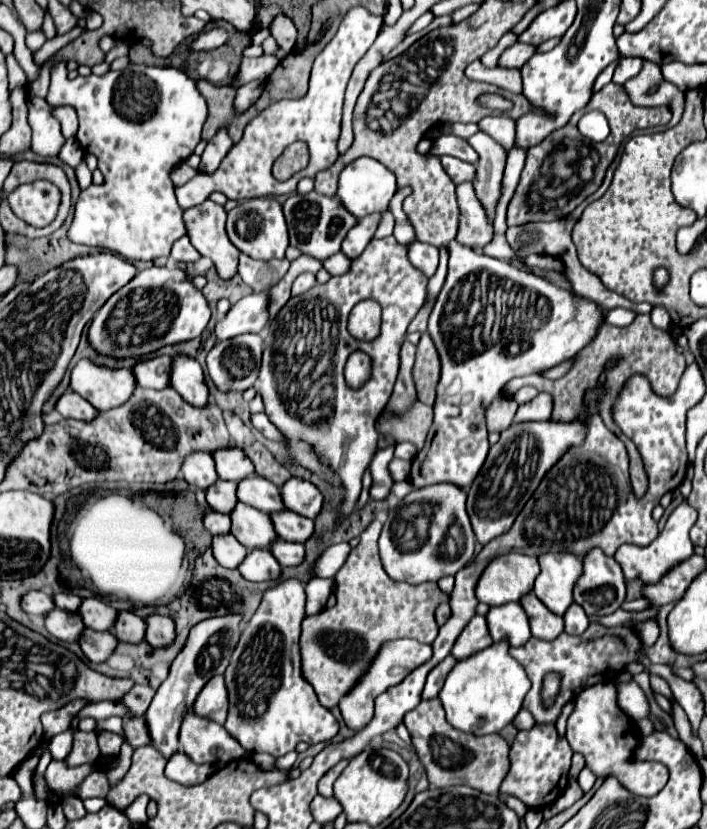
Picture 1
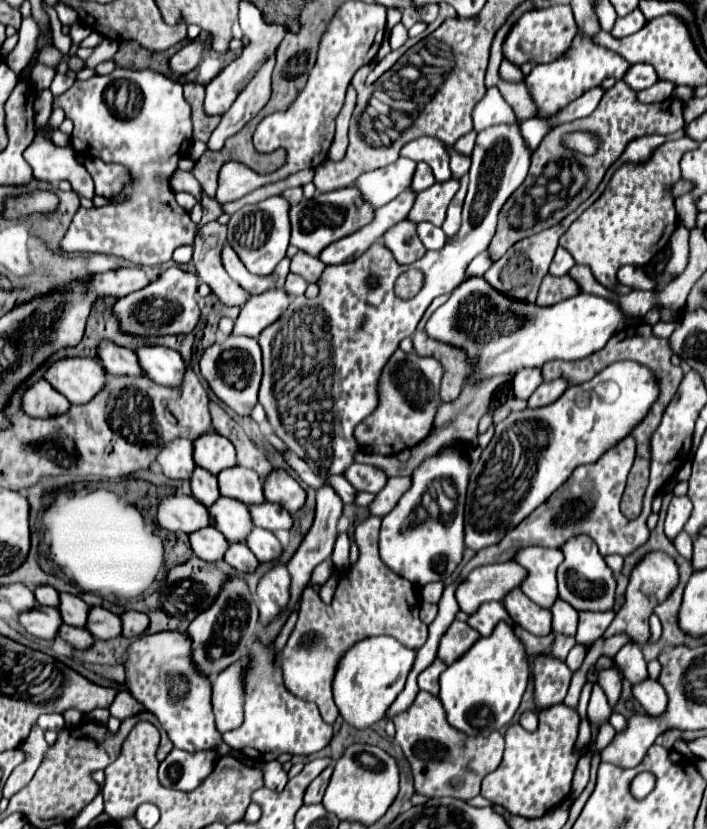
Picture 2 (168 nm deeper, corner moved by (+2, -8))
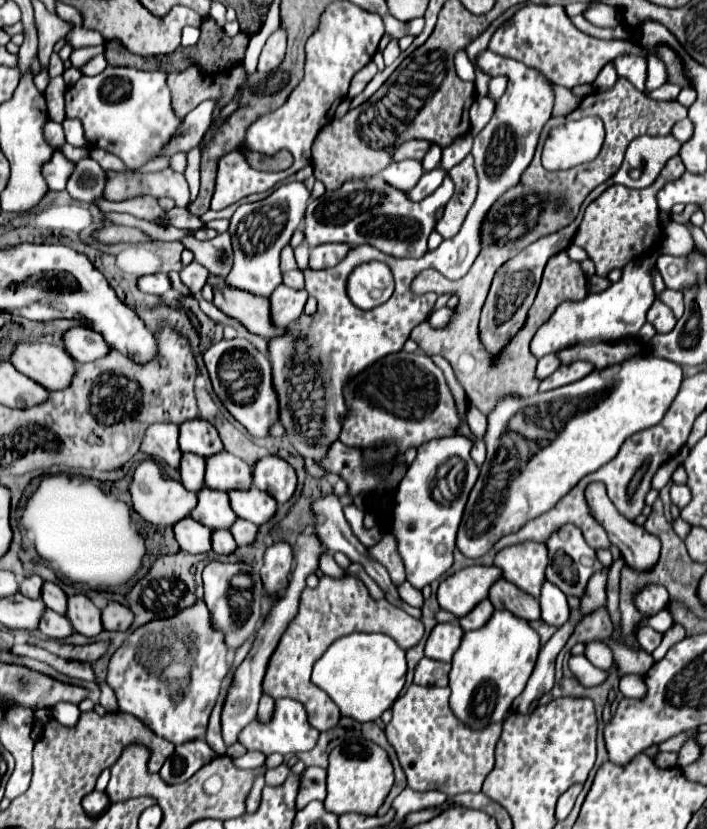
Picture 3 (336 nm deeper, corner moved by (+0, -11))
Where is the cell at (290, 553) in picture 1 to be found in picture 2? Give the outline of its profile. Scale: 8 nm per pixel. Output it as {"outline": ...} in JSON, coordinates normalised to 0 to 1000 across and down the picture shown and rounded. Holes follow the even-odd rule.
{"outline":[[[361,636],[355,641],[355,645],[349,648],[349,660],[358,665],[358,669],[364,672],[366,679],[383,679],[392,677],[400,669],[400,657],[395,655],[395,650],[375,638]]]}

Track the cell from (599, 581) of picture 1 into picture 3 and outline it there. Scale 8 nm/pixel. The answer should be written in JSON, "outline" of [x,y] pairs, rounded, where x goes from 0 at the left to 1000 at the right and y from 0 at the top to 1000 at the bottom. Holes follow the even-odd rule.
{"outline":[[[796,632],[785,644],[779,644],[774,649],[771,659],[774,659],[774,668],[777,668],[771,697],[777,702],[782,702],[802,719],[816,719],[816,721],[825,719],[830,700],[836,697],[839,690],[850,688],[853,680],[844,676],[842,663],[825,651],[825,644],[819,642],[819,637],[813,637],[810,632]]]}

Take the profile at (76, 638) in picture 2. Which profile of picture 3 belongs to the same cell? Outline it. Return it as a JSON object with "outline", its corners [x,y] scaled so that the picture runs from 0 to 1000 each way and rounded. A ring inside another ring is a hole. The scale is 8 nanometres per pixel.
{"outline":[[[64,733],[55,750],[55,762],[66,770],[86,772],[86,770],[95,770],[103,762],[103,758],[92,743],[83,743],[81,738],[72,738],[69,733]]]}

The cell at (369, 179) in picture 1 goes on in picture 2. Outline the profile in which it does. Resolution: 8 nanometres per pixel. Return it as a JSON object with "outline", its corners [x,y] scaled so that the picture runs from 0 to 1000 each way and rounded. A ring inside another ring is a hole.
{"outline":[[[567,189],[556,199],[513,209],[502,218],[502,226],[508,228],[519,247],[525,247],[528,252],[536,252],[579,226],[584,206],[587,206],[587,197],[579,194],[576,189]]]}

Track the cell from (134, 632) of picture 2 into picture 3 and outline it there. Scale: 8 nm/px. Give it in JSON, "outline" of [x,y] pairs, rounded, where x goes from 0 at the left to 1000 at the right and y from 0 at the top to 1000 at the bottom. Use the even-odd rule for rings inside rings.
{"outline":[[[151,726],[151,731],[143,736],[143,748],[146,748],[149,760],[177,762],[188,750],[188,741],[180,731],[174,731],[168,726]]]}

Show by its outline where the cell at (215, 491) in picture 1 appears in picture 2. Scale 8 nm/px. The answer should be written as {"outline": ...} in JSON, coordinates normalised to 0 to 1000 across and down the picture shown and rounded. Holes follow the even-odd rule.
{"outline":[[[279,563],[270,575],[270,592],[273,592],[273,600],[290,612],[301,609],[301,604],[307,604],[307,600],[313,597],[307,590],[307,575],[301,575],[284,563]]]}

